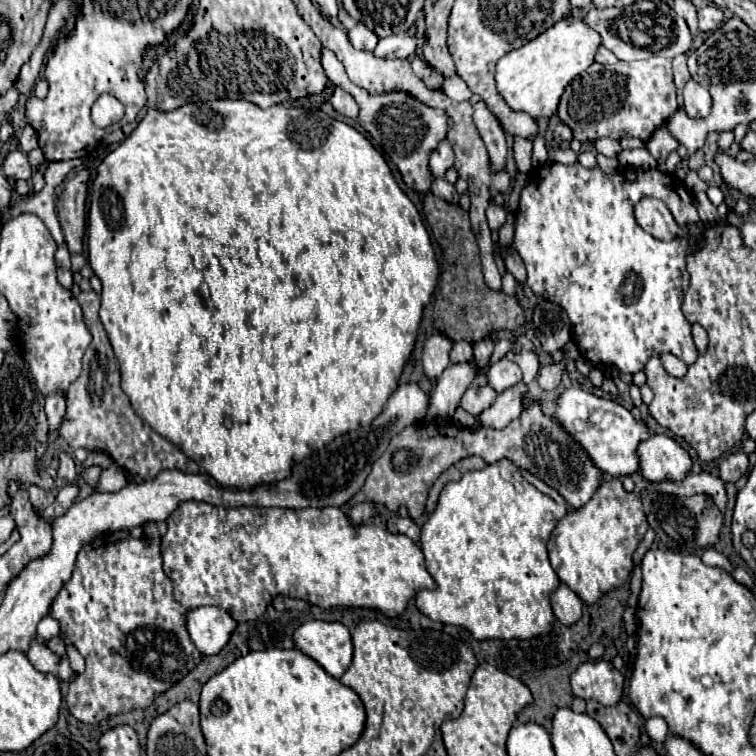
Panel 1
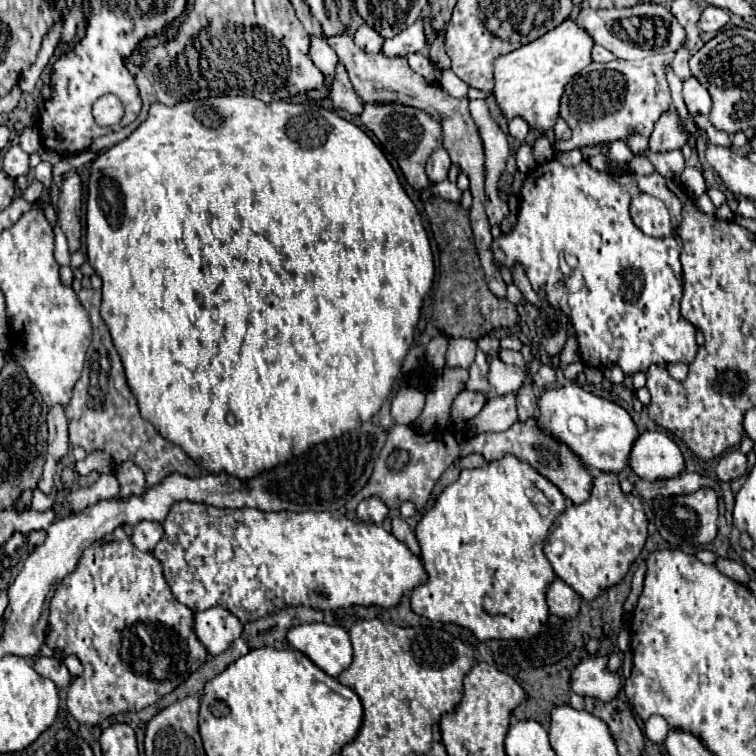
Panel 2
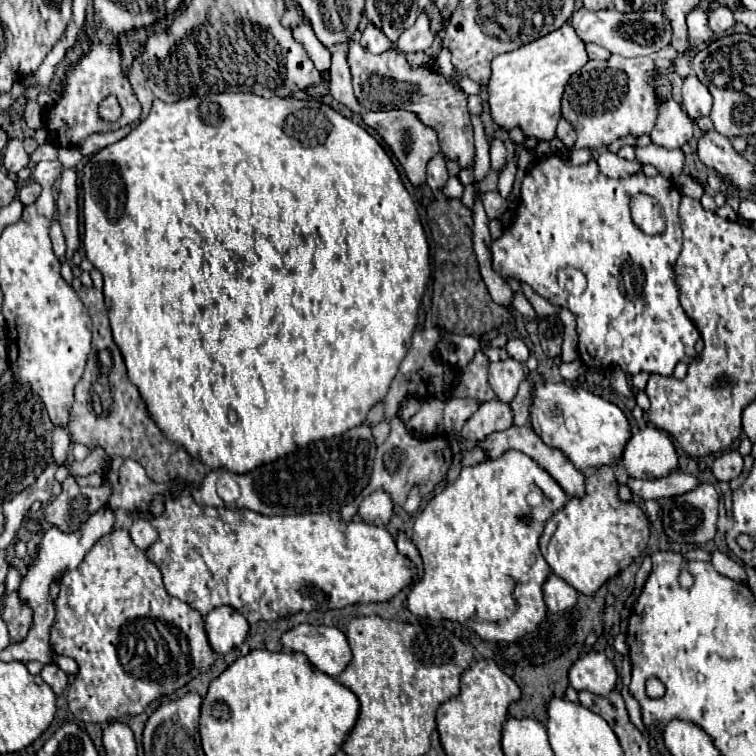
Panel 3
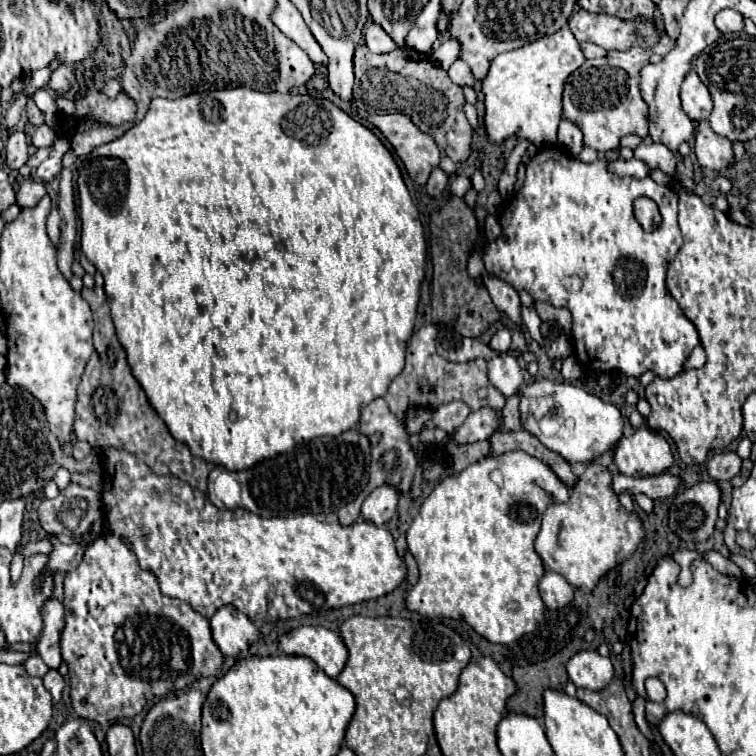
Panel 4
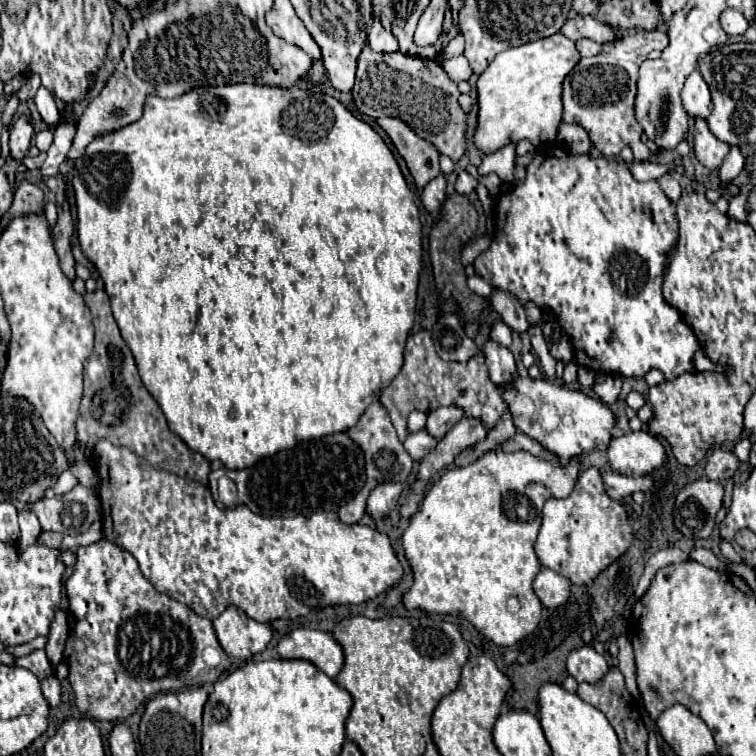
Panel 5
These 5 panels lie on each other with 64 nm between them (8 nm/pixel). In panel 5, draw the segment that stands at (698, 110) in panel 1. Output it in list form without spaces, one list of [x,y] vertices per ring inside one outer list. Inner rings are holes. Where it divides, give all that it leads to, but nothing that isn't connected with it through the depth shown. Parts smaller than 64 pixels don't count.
[[[694,70],[686,82],[684,82],[684,88],[682,88],[682,102],[684,102],[684,108],[686,112],[696,118],[708,118],[710,116],[710,110],[712,110],[712,100],[710,100],[710,90],[708,90],[708,84],[704,82],[702,74],[698,70]]]

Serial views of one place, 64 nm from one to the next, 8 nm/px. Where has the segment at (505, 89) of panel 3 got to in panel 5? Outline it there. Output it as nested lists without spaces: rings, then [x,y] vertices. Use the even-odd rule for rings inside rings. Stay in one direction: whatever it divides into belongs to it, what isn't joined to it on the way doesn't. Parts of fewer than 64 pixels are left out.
[[[554,34],[536,42],[500,52],[478,76],[478,124],[474,144],[484,154],[502,150],[510,142],[530,140],[534,146],[552,144],[562,122],[562,80],[578,64],[580,54],[572,40]]]

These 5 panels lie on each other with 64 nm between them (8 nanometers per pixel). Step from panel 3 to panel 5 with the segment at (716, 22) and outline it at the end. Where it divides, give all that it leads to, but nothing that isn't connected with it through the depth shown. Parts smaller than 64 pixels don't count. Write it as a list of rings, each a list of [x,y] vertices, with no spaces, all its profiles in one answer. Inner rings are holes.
[[[728,8],[720,16],[720,24],[728,36],[742,36],[748,30],[748,20],[742,12],[736,12],[734,8]]]

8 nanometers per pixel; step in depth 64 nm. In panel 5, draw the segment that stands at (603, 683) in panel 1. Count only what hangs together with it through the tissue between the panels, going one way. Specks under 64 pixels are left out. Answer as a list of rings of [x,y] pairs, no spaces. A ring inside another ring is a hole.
[[[590,644],[568,654],[568,674],[574,676],[578,682],[600,680],[600,676],[604,676],[606,670],[608,670],[606,658],[598,654]]]

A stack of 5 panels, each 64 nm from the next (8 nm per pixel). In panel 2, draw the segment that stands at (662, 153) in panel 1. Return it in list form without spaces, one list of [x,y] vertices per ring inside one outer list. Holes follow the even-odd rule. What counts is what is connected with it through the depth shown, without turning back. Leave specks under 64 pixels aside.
[[[668,110],[656,122],[656,128],[650,136],[650,150],[666,152],[682,148],[688,142],[688,130],[676,110]]]

